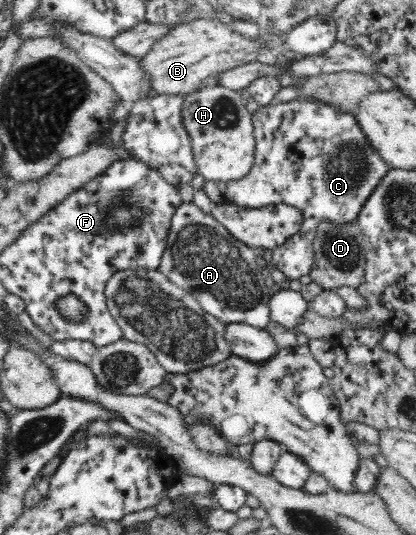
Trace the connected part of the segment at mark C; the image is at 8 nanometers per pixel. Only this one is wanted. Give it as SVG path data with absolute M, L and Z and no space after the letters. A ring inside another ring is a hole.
M299 97L297 100L291 102L281 102L280 104L271 104L269 106L262 106L255 114L252 115L253 118L253 127L254 127L254 136L256 139L256 151L254 164L251 168L251 171L241 180L233 180L227 182L227 188L223 194L223 199L231 204L239 205L243 208L261 208L268 205L274 204L288 204L298 208L303 215L303 222L299 233L291 236L281 247L273 250L275 253L272 256L272 260L276 265L276 277L285 277L287 279L293 280L307 280L311 269L313 268L314 263L314 252L313 252L313 240L317 236L317 225L319 221L329 220L335 225L340 225L346 223L347 221L355 221L358 217L359 211L363 206L363 203L368 199L368 196L375 190L375 186L381 182L381 178L385 176L387 170L387 164L377 156L377 152L373 152L371 144L367 144L365 140L365 134L361 131L361 127L357 124L357 118L355 113L343 112L333 106L323 104L323 102L309 101L304 97Z

